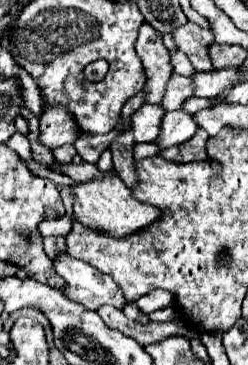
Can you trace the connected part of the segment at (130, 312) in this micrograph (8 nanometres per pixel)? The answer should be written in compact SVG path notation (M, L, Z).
M125 303L123 313L125 313L129 319L135 319L135 321L139 321L139 323L149 323L149 317L147 317L145 313L141 313L133 303Z

